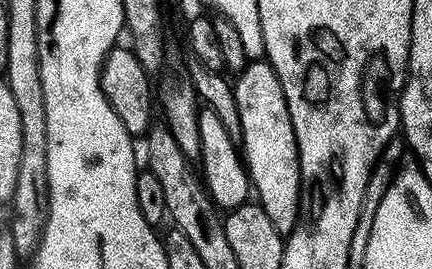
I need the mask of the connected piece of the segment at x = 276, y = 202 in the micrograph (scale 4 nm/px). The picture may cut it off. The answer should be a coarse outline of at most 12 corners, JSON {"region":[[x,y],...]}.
{"region":[[276,70],[233,81],[240,151],[272,226],[298,220],[300,162]]}

